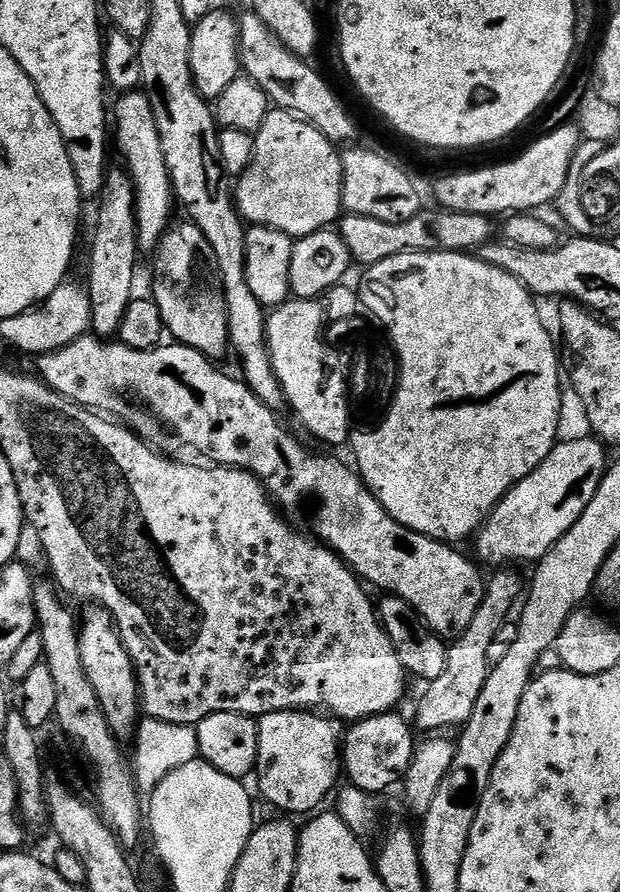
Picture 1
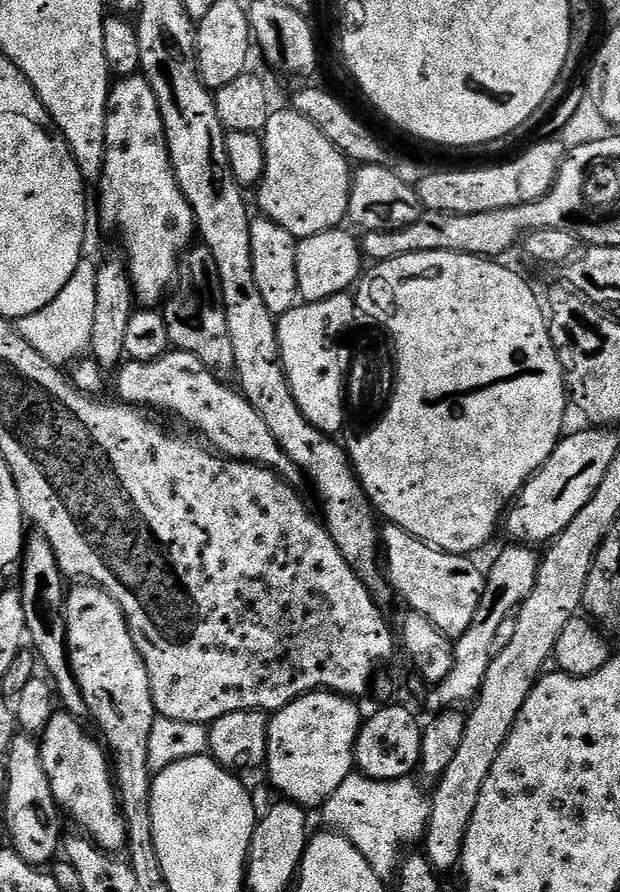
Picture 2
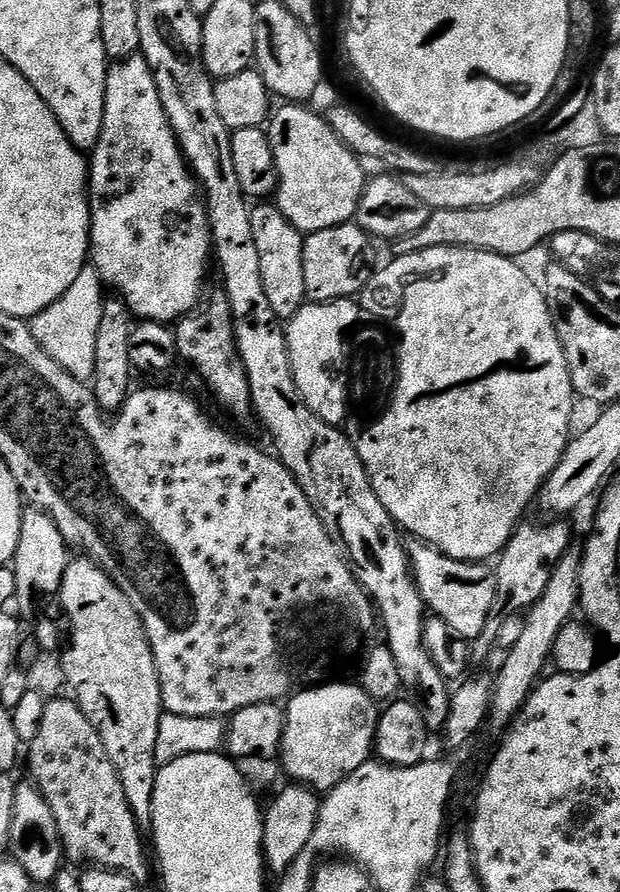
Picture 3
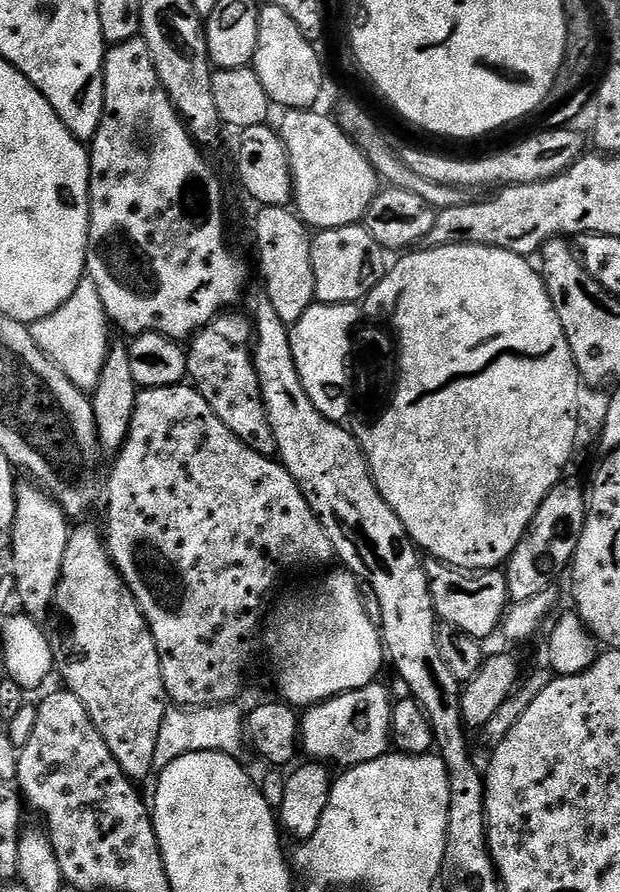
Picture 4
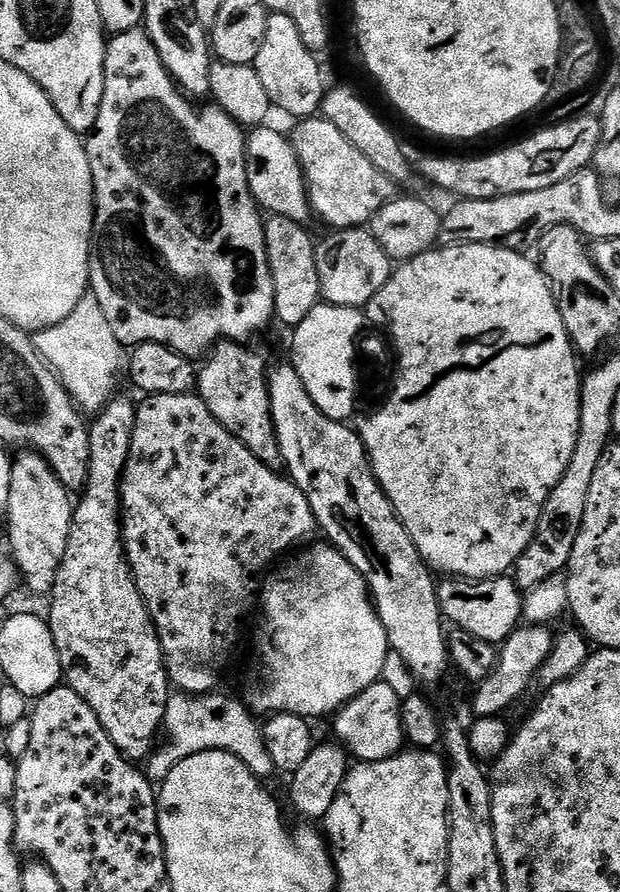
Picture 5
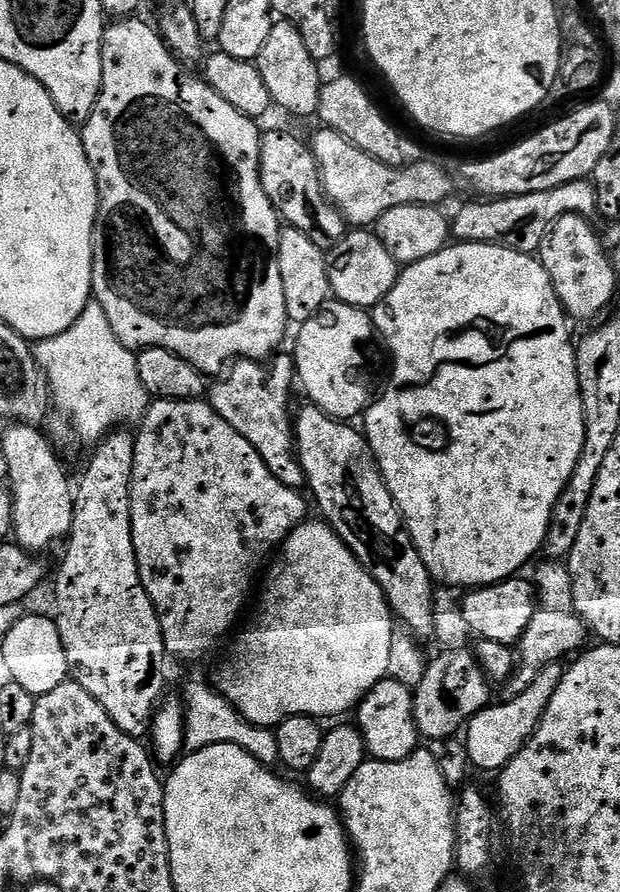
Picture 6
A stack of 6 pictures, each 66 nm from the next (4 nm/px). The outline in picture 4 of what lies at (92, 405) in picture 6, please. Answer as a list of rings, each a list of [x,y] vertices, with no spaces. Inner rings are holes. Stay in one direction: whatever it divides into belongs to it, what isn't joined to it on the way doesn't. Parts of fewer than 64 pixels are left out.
[[[85,278],[74,290],[74,294],[54,314],[37,320],[34,325],[36,344],[65,374],[85,390],[94,390],[108,357],[110,321],[104,313],[102,298],[91,280]]]

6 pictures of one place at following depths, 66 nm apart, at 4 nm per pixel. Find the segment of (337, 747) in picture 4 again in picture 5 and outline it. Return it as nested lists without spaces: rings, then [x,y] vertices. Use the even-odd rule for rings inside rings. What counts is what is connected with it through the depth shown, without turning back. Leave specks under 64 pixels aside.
[[[383,682],[370,685],[366,690],[362,690],[362,694],[355,696],[350,703],[335,713],[335,739],[360,762],[385,760],[398,755],[406,744],[400,713],[401,703],[400,696],[394,694],[391,686],[386,686]]]

